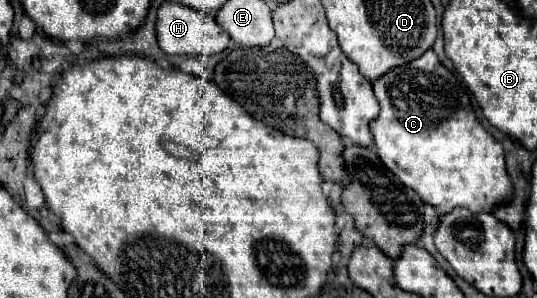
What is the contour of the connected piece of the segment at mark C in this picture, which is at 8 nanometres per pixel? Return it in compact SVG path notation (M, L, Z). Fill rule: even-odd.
M428 49L422 57L394 67L374 81L374 95L380 103L380 113L370 121L374 145L384 165L410 189L414 189L424 203L438 207L440 213L452 209L490 211L498 197L506 197L510 179L506 177L502 145L478 123L470 99L456 75L452 75Z

